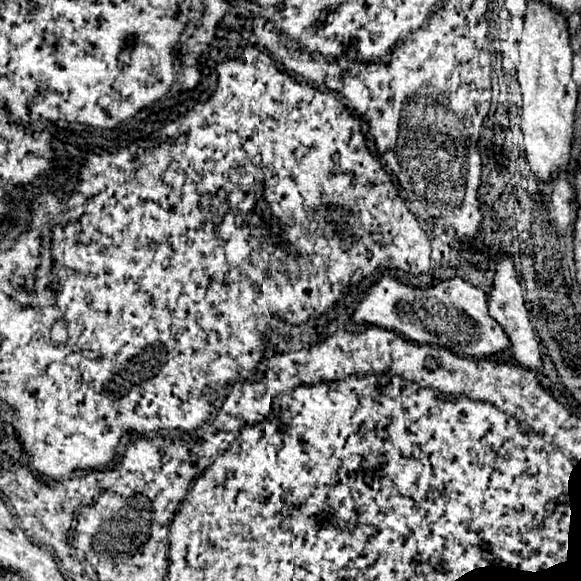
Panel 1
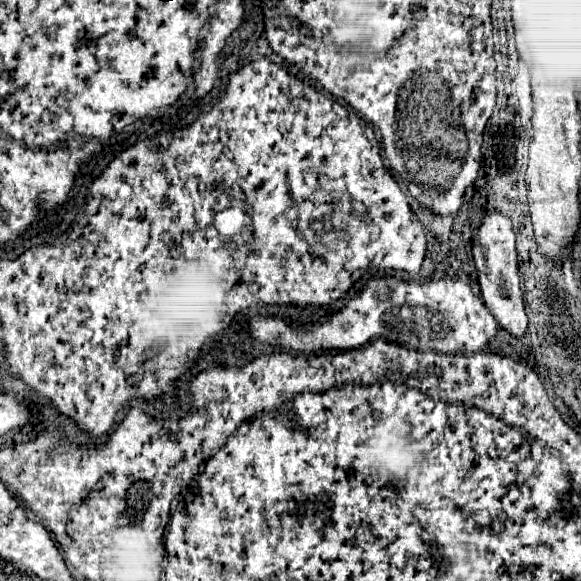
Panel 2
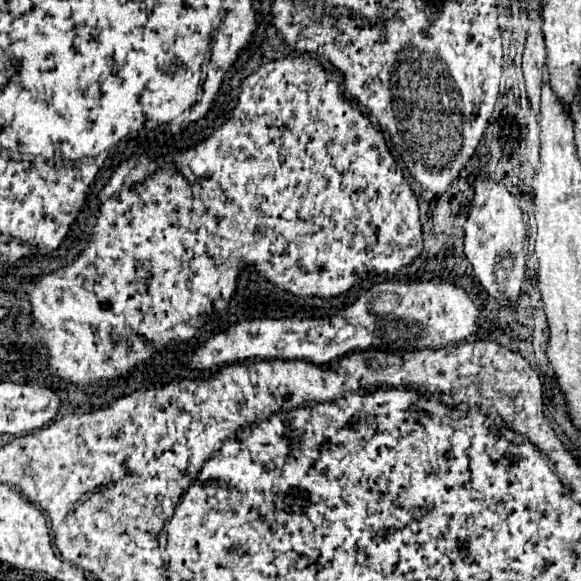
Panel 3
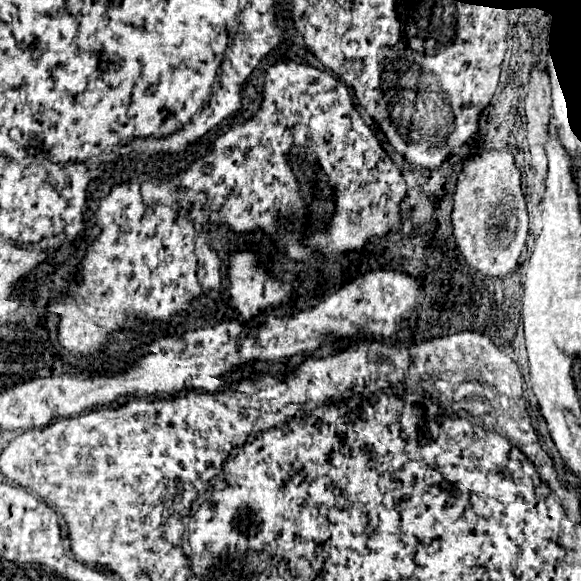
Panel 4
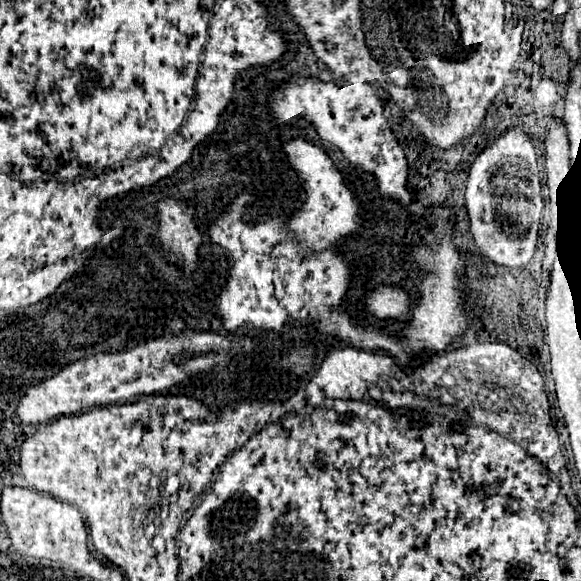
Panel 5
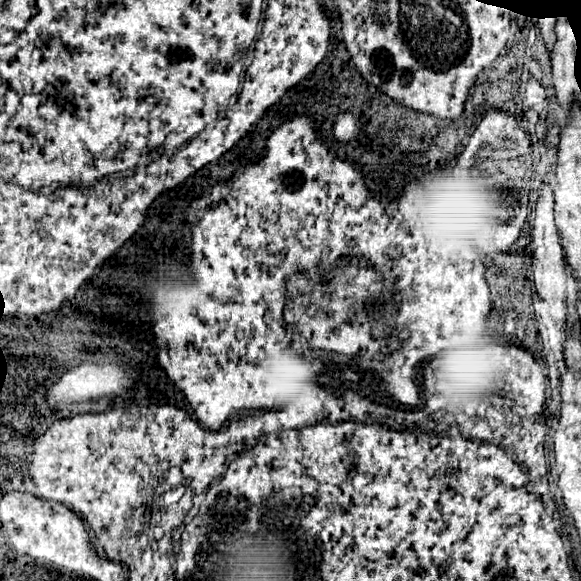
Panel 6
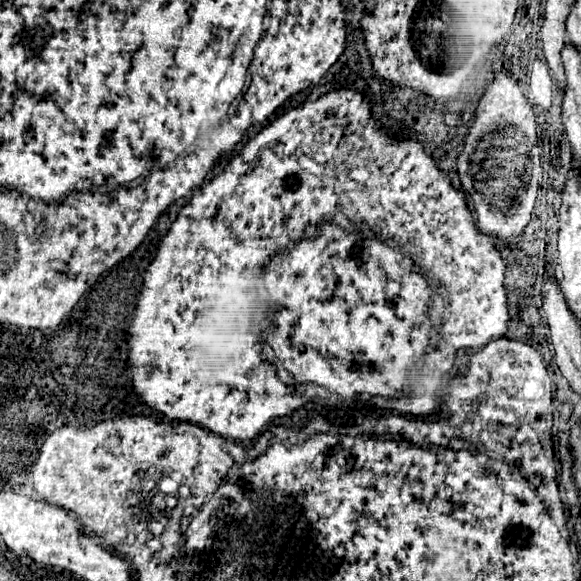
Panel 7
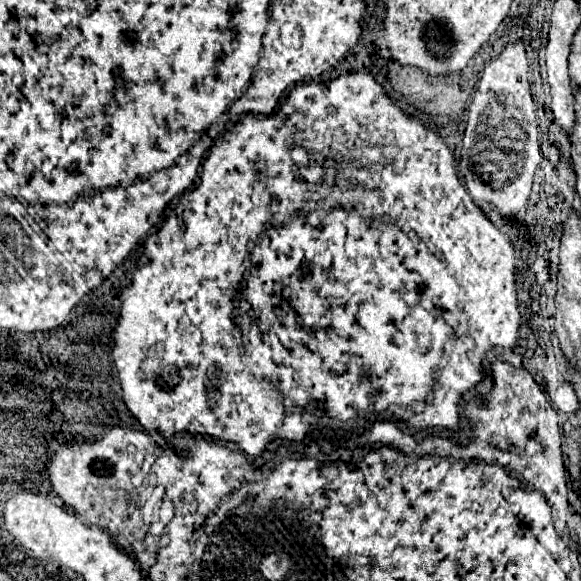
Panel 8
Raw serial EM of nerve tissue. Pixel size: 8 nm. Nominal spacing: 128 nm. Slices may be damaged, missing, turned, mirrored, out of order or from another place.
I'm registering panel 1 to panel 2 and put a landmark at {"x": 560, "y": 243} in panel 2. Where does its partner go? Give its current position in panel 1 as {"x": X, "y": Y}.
{"x": 559, "y": 236}

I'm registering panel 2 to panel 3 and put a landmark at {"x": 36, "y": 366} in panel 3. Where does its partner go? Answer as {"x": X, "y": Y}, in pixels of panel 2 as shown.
{"x": 29, "y": 369}

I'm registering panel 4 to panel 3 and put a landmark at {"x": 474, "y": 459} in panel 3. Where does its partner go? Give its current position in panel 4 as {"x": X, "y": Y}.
{"x": 469, "y": 465}

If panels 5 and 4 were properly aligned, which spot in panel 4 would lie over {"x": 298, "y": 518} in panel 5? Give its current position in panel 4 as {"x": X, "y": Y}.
{"x": 302, "y": 523}

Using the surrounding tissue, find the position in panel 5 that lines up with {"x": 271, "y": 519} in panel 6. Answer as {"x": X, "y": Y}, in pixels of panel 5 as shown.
{"x": 277, "y": 518}

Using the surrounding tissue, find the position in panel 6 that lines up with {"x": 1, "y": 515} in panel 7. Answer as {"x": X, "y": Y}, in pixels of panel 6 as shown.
{"x": 15, "y": 516}

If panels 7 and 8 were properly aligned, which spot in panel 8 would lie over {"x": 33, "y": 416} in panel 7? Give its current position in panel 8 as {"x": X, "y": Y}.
{"x": 33, "y": 414}

